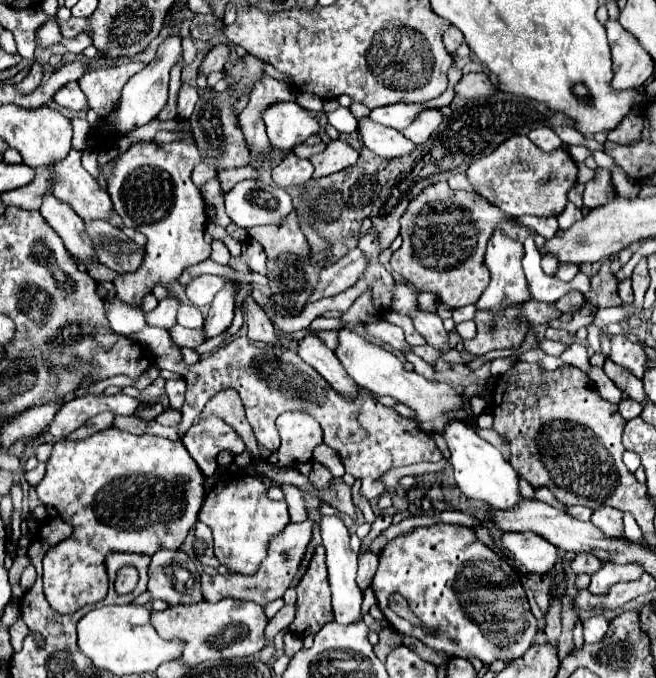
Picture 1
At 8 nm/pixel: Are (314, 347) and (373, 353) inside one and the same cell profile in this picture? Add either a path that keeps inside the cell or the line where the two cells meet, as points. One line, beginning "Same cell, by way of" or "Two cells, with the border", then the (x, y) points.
Two cells, with the border (334, 350), (335, 356), (337, 356), (343, 368), (345, 368), (347, 374), (355, 380), (360, 388)

